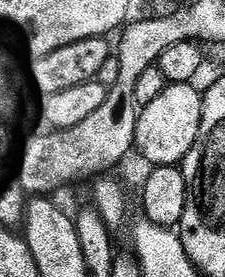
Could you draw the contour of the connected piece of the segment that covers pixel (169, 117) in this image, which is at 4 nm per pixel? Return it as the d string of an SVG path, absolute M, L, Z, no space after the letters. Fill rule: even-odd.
M167 83L164 94L151 104L145 105L139 114L136 126L136 148L150 166L178 166L192 150L196 138L200 134L202 121L203 93L194 89L193 83Z

